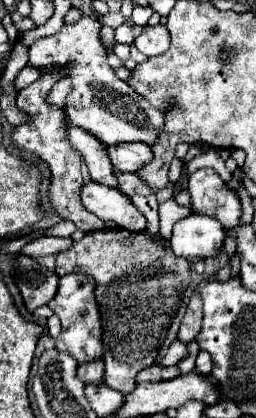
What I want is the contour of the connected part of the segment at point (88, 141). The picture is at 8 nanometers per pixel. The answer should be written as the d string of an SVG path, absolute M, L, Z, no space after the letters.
M68 125L68 133L70 133L74 147L82 153L82 159L86 161L86 165L90 169L90 179L96 183L102 183L106 187L118 189L118 179L112 171L112 163L104 151L104 145L96 137L92 137L86 131L80 131L78 127L72 127L72 125Z

